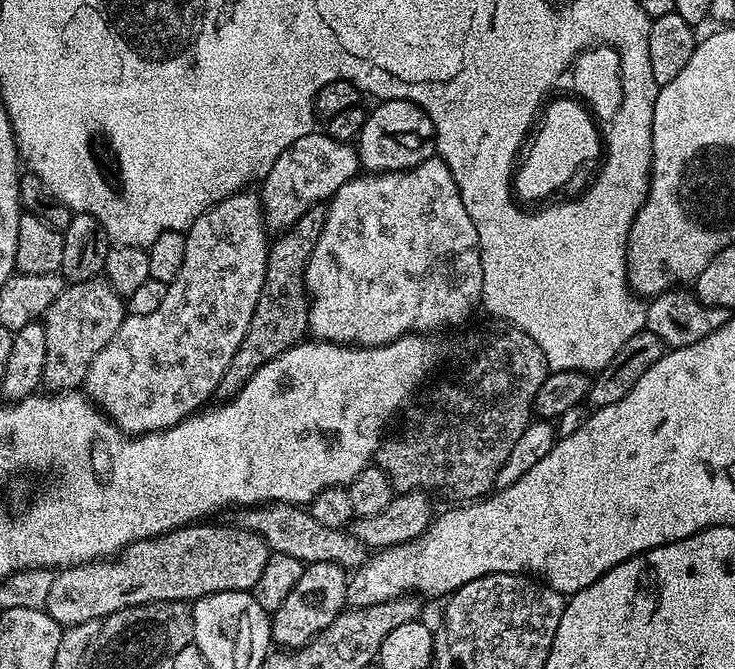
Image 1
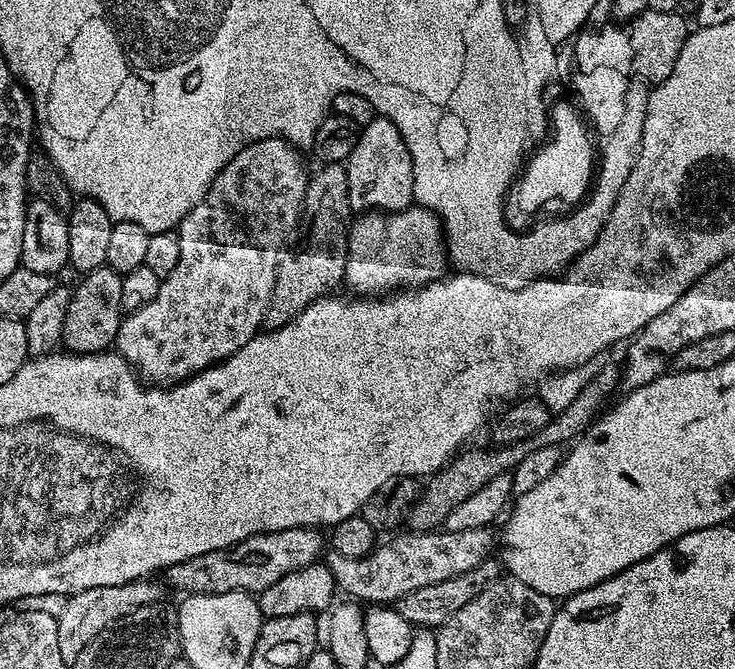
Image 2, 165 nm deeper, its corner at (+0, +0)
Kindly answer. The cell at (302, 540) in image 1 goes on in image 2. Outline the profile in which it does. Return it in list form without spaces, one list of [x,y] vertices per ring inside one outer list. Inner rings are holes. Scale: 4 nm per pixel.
[[[491,527],[487,528],[479,528],[478,530],[462,530],[461,532],[449,532],[447,530],[437,530],[434,532],[412,532],[411,534],[407,534],[408,536],[396,536],[393,535],[391,538],[393,540],[388,540],[379,545],[373,552],[370,553],[369,556],[363,556],[362,558],[346,558],[342,554],[338,554],[337,552],[329,551],[326,556],[326,563],[328,569],[330,570],[330,574],[334,574],[334,578],[336,579],[337,589],[341,593],[344,592],[345,597],[351,598],[356,602],[365,602],[364,600],[369,600],[367,603],[372,606],[388,606],[393,602],[400,600],[406,594],[410,594],[410,590],[419,590],[421,586],[434,586],[434,582],[446,582],[446,578],[454,578],[458,574],[466,574],[470,570],[474,570],[474,566],[478,566],[484,560],[489,559],[493,555],[494,549],[498,544],[498,536],[497,533],[492,533],[493,529]]]

